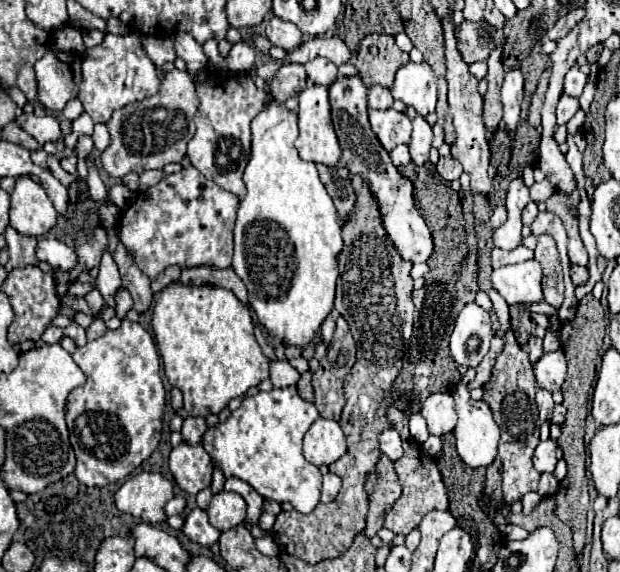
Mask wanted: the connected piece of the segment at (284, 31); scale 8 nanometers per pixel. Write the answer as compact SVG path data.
M276 16L266 26L266 36L274 46L280 46L288 52L302 44L302 32L298 30L298 26L292 22L286 22L282 18L276 18Z

